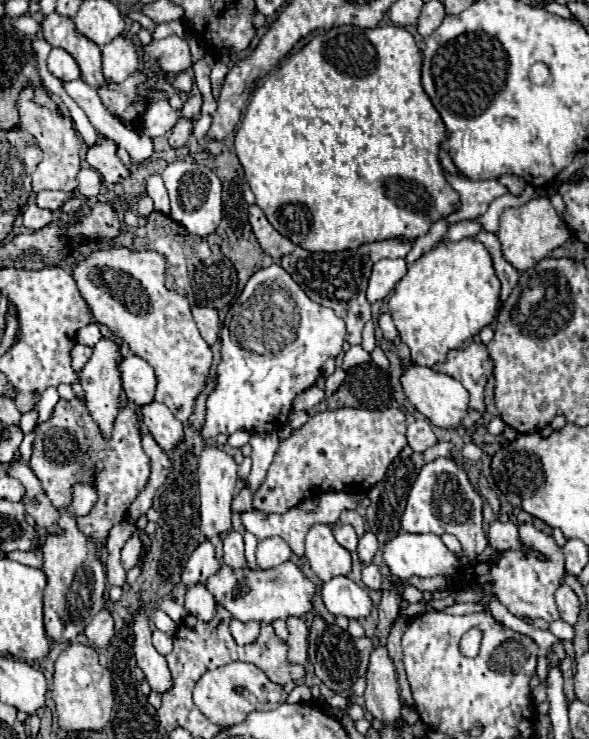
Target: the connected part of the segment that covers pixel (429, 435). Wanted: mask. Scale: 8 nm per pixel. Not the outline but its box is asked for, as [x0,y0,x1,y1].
[406,419,438,453]

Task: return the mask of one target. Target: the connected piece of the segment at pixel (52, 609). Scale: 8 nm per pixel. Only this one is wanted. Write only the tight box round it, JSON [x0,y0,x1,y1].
[42,481,106,641]

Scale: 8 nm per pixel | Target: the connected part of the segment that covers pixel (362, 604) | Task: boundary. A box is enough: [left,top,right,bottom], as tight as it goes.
[322,577,372,619]

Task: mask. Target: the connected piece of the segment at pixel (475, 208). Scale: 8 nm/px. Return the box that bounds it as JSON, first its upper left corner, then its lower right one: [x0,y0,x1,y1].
[446,173,508,225]

